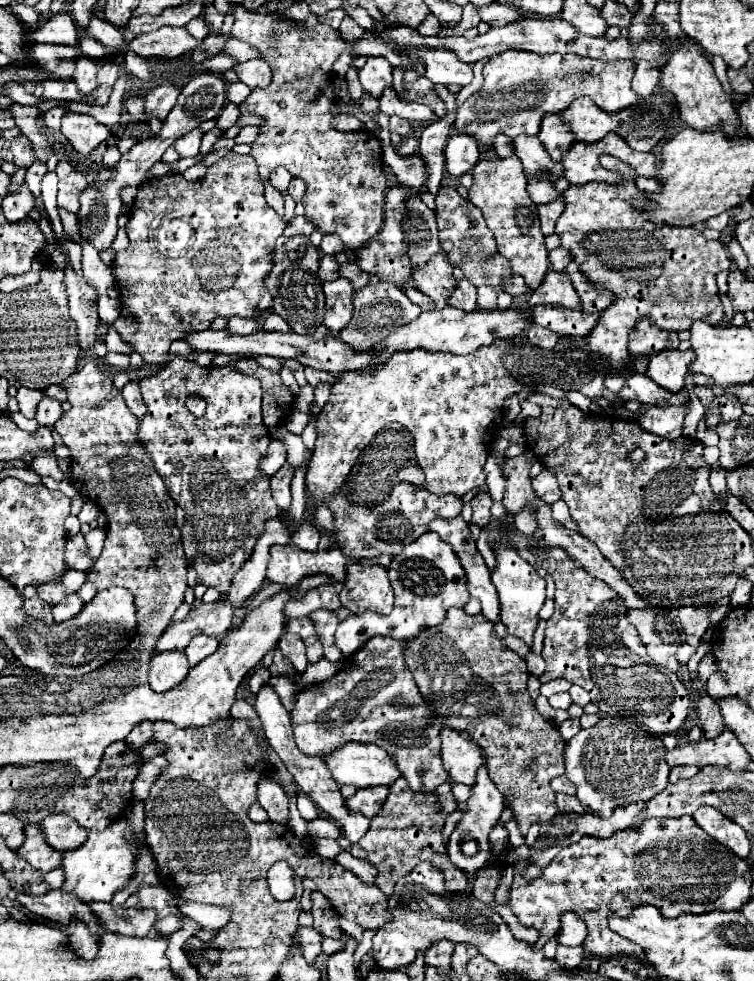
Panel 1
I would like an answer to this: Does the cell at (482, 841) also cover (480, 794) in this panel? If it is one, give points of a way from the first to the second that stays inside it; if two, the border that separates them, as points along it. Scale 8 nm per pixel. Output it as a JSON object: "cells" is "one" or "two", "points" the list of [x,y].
{"cells":"one","points":[[490,814]]}

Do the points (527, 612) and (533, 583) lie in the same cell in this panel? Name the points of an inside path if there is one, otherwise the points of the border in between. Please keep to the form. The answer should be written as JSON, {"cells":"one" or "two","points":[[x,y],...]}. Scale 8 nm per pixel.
{"cells":"one","points":[[529,598]]}

